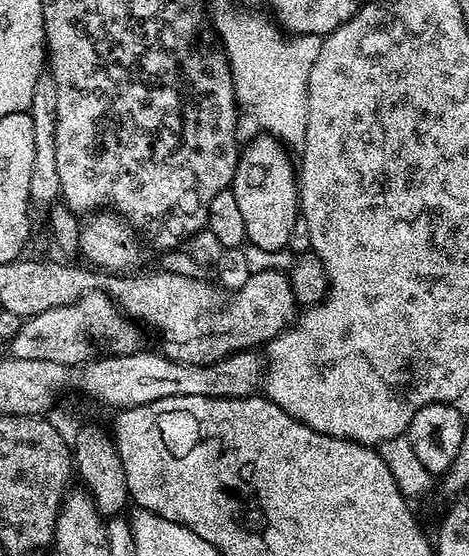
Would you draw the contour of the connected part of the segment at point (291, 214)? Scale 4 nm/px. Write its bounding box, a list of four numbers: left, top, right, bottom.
[229,135,301,251]

